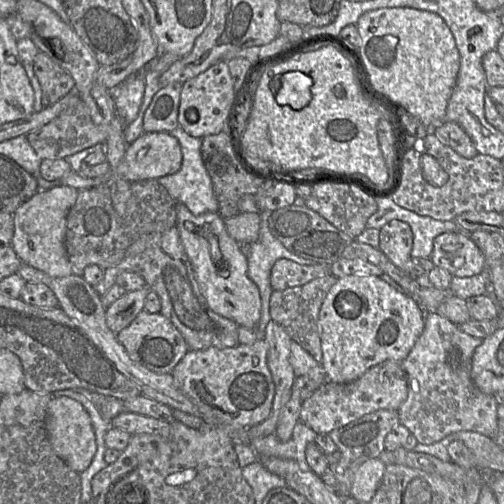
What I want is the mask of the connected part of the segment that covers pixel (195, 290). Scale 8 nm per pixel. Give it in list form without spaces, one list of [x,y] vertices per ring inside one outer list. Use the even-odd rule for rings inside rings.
[[[176,226],[163,233],[140,236],[127,249],[123,260],[118,265],[105,269],[103,279],[92,287],[102,297],[116,284],[116,278],[122,272],[137,273],[145,280],[149,291],[158,295],[161,302],[160,313],[177,328],[188,350],[233,348],[239,345],[239,326],[213,312],[203,297]]]

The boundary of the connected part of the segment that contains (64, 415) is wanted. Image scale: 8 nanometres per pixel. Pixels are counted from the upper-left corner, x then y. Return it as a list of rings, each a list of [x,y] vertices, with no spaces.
[[[66,396],[53,397],[49,402],[46,429],[54,452],[77,473],[91,464],[96,453],[95,433],[86,409],[76,400]]]

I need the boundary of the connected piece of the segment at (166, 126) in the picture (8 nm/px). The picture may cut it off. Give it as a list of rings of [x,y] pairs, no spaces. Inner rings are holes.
[[[174,82],[161,88],[152,98],[143,116],[143,130],[171,132],[179,126],[178,111],[183,83]]]

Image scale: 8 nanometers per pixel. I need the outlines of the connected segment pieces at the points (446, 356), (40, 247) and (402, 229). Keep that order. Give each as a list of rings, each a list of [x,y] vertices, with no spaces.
[[[426,313],[424,328],[401,366],[407,374],[408,396],[397,409],[400,424],[405,426],[421,444],[433,444],[449,434],[465,430],[494,438],[498,430],[498,403],[493,394],[482,392],[471,378],[472,357],[483,340],[461,331],[457,325],[437,313]]]
[[[59,185],[46,191],[37,191],[18,206],[12,214],[14,234],[10,245],[22,263],[54,278],[72,274],[65,248],[65,232],[67,215],[75,204],[77,196],[76,188]]]
[[[391,220],[379,234],[379,250],[399,269],[409,275],[412,268],[413,233],[406,222]]]

